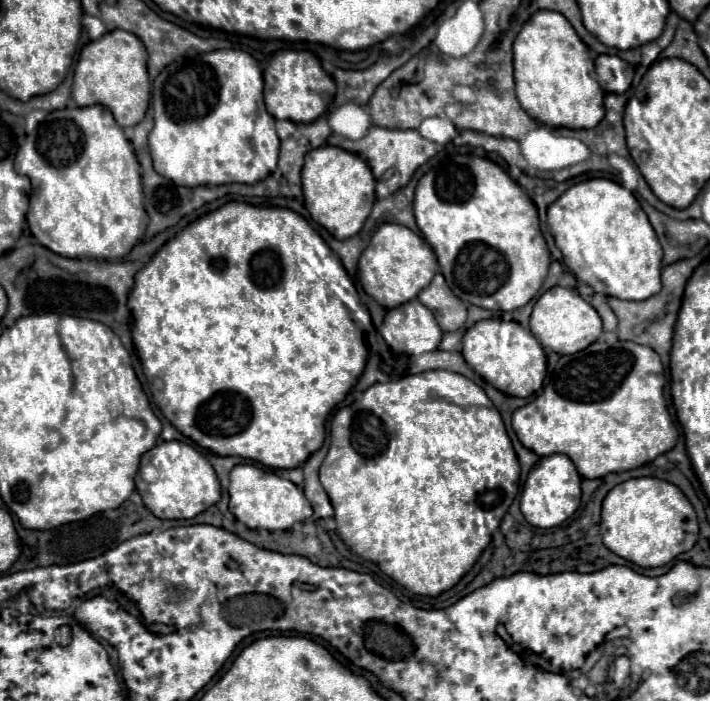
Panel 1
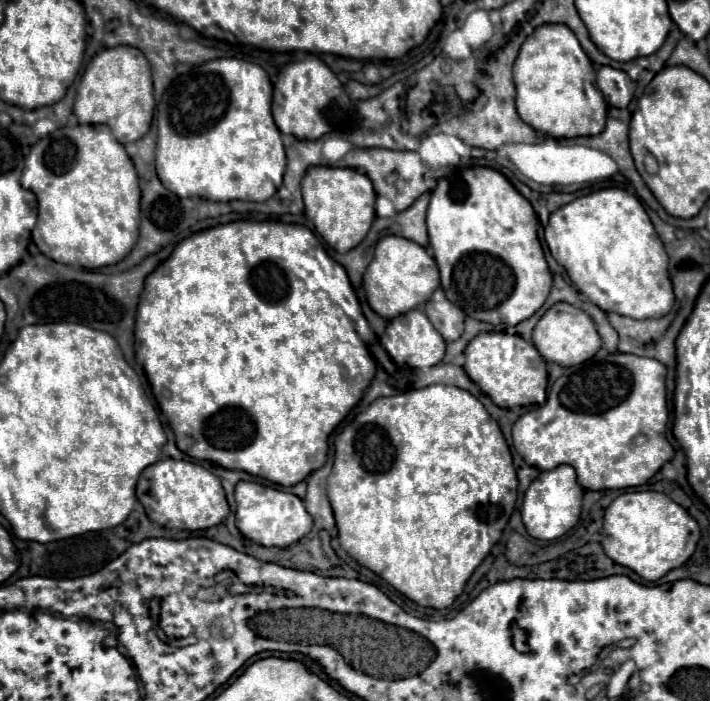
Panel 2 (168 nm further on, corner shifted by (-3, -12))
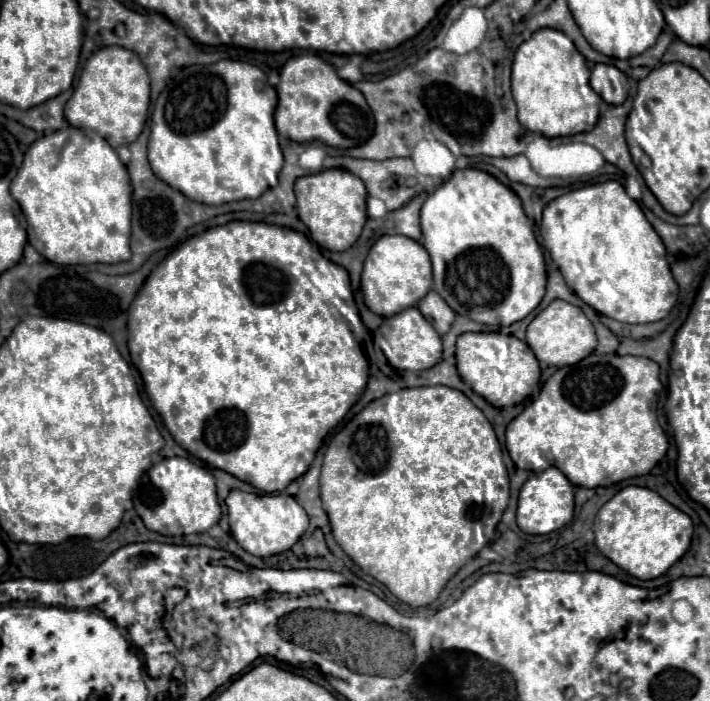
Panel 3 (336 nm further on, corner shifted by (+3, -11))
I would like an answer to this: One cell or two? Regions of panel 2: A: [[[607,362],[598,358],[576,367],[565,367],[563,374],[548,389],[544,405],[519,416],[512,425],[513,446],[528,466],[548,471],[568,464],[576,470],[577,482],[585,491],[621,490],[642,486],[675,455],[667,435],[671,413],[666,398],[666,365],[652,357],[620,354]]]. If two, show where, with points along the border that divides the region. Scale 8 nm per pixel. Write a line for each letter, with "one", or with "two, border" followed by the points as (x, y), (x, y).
A: one

